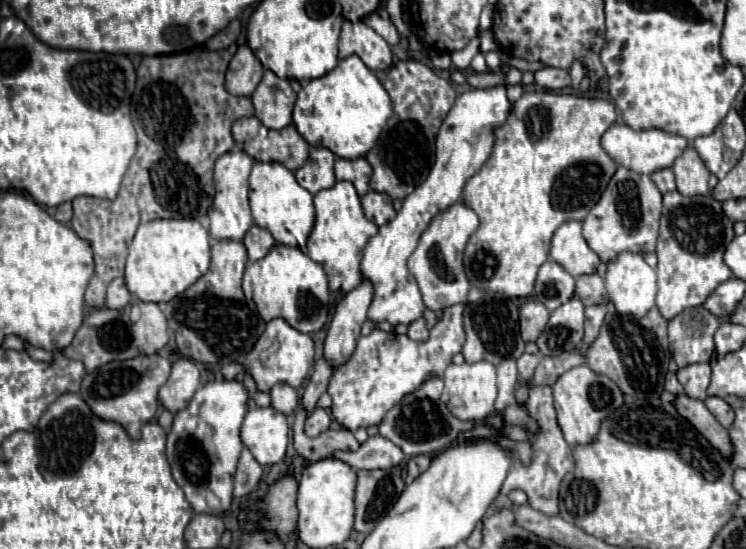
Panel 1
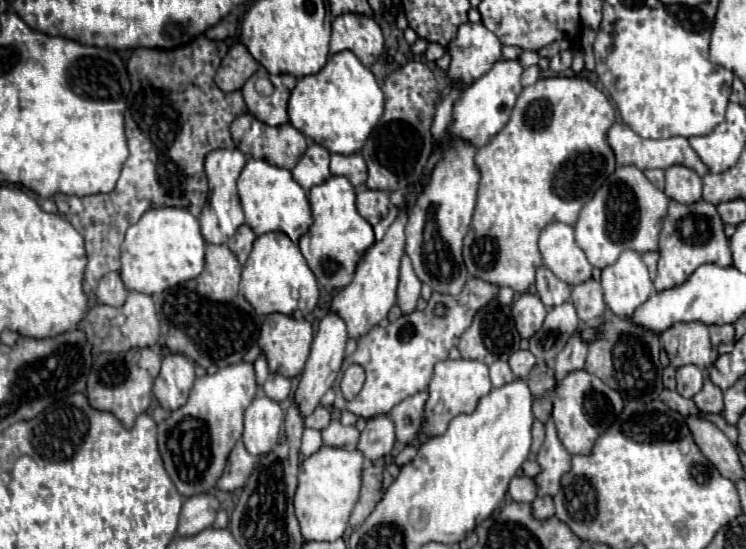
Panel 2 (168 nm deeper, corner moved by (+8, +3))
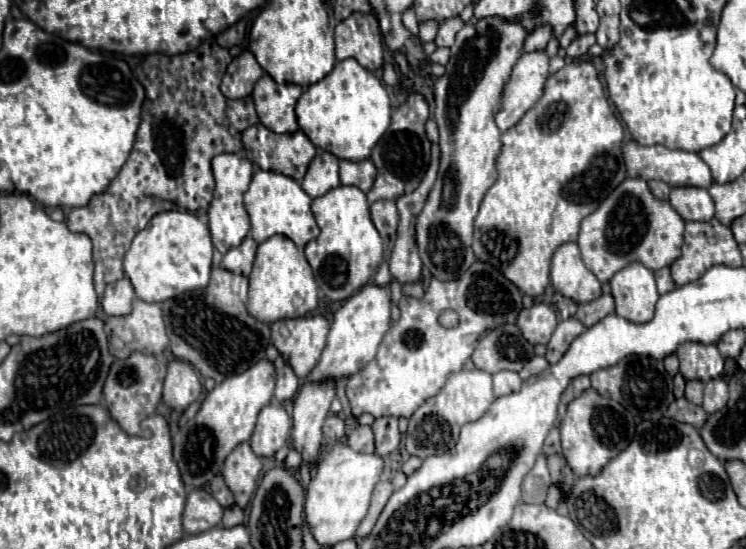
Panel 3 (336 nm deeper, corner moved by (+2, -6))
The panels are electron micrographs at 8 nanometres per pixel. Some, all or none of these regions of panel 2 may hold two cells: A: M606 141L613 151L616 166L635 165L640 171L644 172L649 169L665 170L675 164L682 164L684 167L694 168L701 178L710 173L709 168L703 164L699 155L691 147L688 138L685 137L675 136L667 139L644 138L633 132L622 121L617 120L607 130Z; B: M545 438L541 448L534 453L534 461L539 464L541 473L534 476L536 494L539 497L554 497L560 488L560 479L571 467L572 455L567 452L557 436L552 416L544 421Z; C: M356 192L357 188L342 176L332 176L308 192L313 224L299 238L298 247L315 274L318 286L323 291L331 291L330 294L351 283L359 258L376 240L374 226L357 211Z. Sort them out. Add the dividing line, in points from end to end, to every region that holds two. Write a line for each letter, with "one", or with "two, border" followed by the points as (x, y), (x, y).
A: one
B: one
C: one

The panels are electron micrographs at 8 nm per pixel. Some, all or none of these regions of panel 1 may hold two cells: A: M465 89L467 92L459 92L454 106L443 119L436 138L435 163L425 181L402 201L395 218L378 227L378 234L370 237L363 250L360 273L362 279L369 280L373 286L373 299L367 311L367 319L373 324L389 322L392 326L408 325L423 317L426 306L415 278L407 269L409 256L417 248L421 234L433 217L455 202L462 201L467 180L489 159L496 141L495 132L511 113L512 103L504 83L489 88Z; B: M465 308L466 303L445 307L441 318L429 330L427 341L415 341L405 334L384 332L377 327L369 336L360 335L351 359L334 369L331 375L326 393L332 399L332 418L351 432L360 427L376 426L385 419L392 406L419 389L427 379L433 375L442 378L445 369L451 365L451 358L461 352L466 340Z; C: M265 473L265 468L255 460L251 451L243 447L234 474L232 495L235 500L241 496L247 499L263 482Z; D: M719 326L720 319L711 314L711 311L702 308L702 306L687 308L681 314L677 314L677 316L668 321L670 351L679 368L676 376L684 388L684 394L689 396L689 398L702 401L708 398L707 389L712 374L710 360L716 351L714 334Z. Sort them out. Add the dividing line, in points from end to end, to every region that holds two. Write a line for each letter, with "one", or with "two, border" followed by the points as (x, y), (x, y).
A: one
B: one
C: one
D: two, border (709, 363), (689, 363), (679, 368)

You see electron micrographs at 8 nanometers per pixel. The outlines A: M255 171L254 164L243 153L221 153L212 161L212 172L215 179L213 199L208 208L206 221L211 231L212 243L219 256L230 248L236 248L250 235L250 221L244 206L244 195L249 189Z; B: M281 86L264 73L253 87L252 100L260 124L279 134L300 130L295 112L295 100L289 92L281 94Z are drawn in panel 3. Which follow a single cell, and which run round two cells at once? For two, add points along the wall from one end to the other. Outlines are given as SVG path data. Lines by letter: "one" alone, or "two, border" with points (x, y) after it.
A: one
B: one

